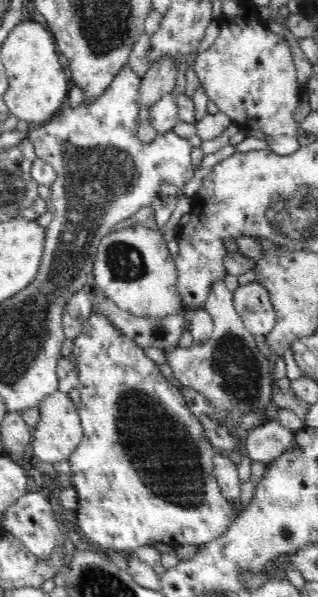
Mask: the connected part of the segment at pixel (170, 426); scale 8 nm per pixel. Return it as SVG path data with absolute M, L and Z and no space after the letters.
M93 313L90 319L86 321L82 333L75 340L72 351L74 351L73 360L78 367L76 387L80 393L80 403L78 403L77 410L82 422L83 440L76 451L69 457L71 467L68 475L72 478L72 486L77 491L79 506L77 507L76 517L83 539L88 541L93 548L102 552L119 552L129 557L138 548L154 546L154 543L165 543L176 550L183 549L185 545L195 549L216 537L220 537L228 529L238 513L233 509L232 503L228 503L228 500L222 496L215 478L215 463L213 459L217 451L211 444L199 417L187 404L181 390L166 380L167 377L161 372L158 364L146 357L144 348L137 345L132 339L122 336L122 332L108 323L108 320L102 318L100 314Z

